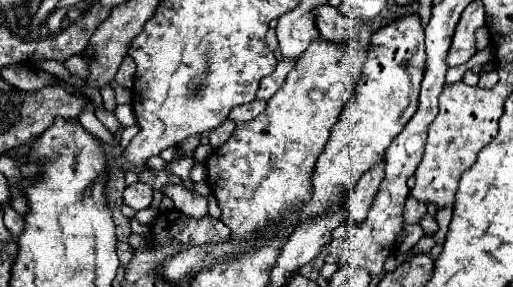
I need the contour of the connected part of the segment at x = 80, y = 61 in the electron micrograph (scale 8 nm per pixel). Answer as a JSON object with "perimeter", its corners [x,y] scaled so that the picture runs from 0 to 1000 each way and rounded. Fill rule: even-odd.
{"perimeter":[[[144,192],[125,216],[125,230],[135,240],[138,258],[150,261],[160,275],[173,265],[172,216],[156,192]]]}

